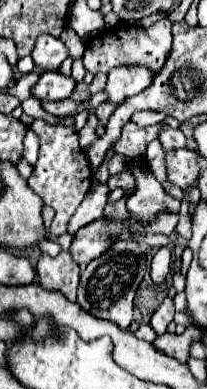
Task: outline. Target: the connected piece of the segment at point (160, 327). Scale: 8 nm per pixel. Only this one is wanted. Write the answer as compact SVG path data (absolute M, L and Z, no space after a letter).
M168 297L168 299L164 299L164 303L160 305L160 309L152 315L150 325L152 325L152 329L154 329L156 335L162 335L172 319L174 319L174 303L172 303L172 299Z

